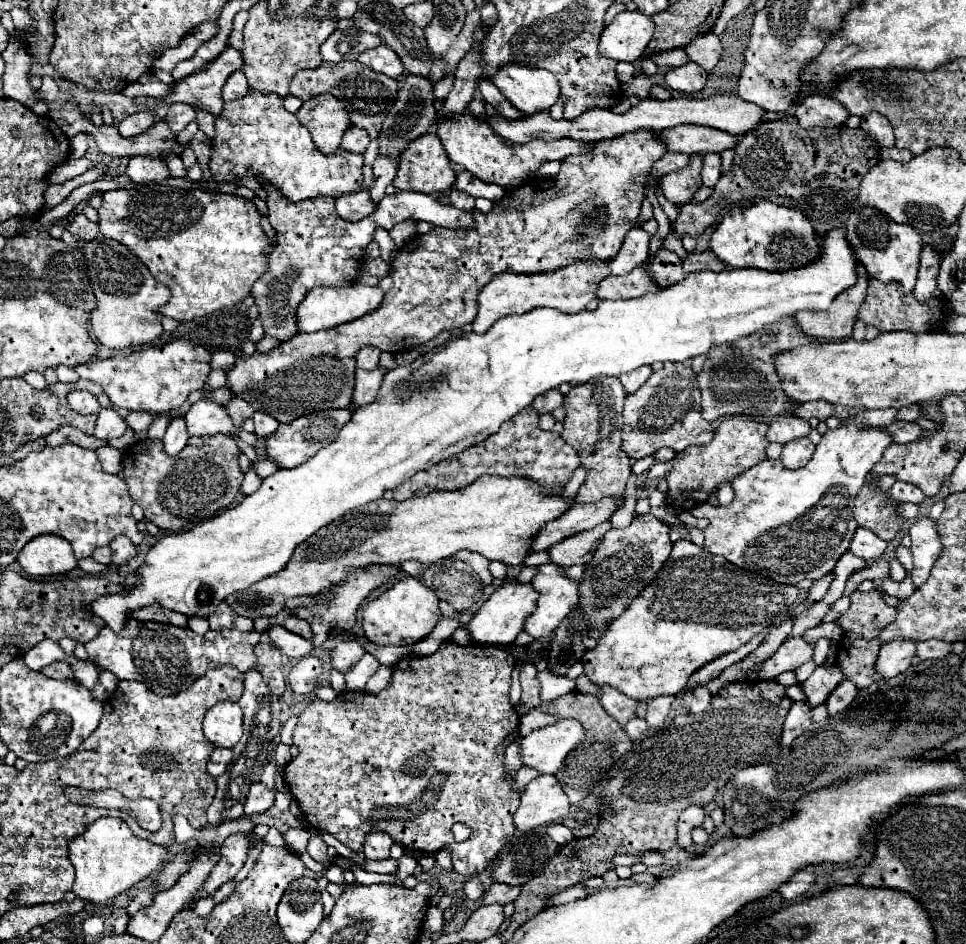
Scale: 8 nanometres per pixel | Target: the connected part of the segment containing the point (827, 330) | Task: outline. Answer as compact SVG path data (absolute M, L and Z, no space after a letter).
M860 265L858 267L858 281L852 289L846 289L832 301L828 311L800 311L796 313L798 327L816 339L844 339L852 335L852 327L858 315L858 309L866 297L868 287L868 273Z

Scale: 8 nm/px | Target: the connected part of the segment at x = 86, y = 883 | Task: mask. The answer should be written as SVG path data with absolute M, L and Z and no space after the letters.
M98 819L80 837L68 843L68 859L76 869L76 881L72 893L78 899L92 903L110 903L118 893L134 887L144 877L162 867L168 857L168 849L150 845L148 841L132 835L130 827L122 819Z

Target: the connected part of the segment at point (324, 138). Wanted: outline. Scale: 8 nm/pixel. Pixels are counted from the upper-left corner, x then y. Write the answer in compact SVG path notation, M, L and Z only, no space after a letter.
M332 93L312 97L298 109L296 117L310 131L314 145L324 155L330 155L340 147L342 135L350 127L348 111Z

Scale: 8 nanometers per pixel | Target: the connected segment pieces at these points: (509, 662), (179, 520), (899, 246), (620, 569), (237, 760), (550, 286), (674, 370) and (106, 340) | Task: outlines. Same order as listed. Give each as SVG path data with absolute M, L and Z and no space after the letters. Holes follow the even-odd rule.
M448 639L442 643L442 647L436 653L432 653L428 657L410 657L408 655L408 657L400 659L396 665L392 665L392 679L390 679L388 687L376 695L362 693L362 691L356 691L356 693L344 691L344 693L338 693L336 699L330 703L326 703L322 699L310 701L310 705L300 713L294 735L292 735L292 743L300 749L300 755L296 759L292 759L284 769L284 779L286 779L294 799L298 801L306 821L312 827L334 835L340 843L344 843L346 847L350 847L354 851L362 851L362 841L364 841L366 833L370 833L372 829L380 829L380 831L386 831L396 843L404 845L406 849L412 849L412 851L436 853L444 847L450 847L454 871L460 875L472 877L472 875L478 875L480 871L484 871L488 867L488 863L498 855L498 851L514 835L512 815L516 813L518 803L520 803L520 793L514 793L510 787L510 781L504 781L504 751L512 741L518 739L518 713L508 701L510 673L515 665L516 659L504 649L498 649L492 645L490 647L462 647L462 645L456 645L452 639ZM434 655L439 655L438 663L434 663L434 661L428 663L428 659L432 659ZM454 823L468 823L468 827L472 829L472 837L468 837L464 843L454 843L454 839L452 839Z
M194 435L188 439L188 445L176 457L170 457L164 453L164 445L160 439L144 439L122 451L122 467L124 467L122 475L124 475L124 481L128 483L134 503L138 503L144 509L146 519L164 531L178 533L178 531L192 529L194 525L210 519L212 515L226 509L236 499L244 479L238 467L238 455L240 455L240 449L232 437L196 437Z
M862 205L850 213L848 221L844 223L844 229L852 253L868 269L870 277L880 281L898 281L904 285L906 291L914 289L920 267L922 237L912 225L894 223L886 213Z
M648 513L634 517L626 529L610 529L604 535L594 559L586 565L584 579L580 581L580 609L588 617L588 625L598 627L600 623L616 619L632 599L650 585L672 551L668 533L670 527Z
M248 671L244 675L244 695L240 697L238 705L244 713L244 735L242 735L240 743L232 749L234 757L232 757L230 765L226 767L224 775L220 775L216 779L218 791L216 791L212 805L208 807L208 823L210 825L218 825L222 819L234 819L234 817L242 815L244 797L248 795L250 785L256 779L260 779L262 767L268 761L268 753L274 753L274 749L276 749L274 741L282 727L278 713L272 709L272 705L280 705L280 699L270 693L266 681L262 679L262 675L258 671Z
M574 261L570 265L564 265L556 271L542 271L542 273L530 273L530 275L496 275L478 297L478 317L474 319L472 327L476 333L486 333L490 325L506 315L512 313L528 313L536 307L554 307L562 313L578 313L596 299L598 283L610 275L610 267L606 261Z
M690 361L666 363L660 371L652 373L650 379L636 393L626 397L622 449L630 459L642 459L662 447L682 451L690 445L704 445L712 441L714 427L702 417L698 409L700 389Z
M104 235L94 237L84 247L92 289L98 299L96 311L90 315L92 333L96 341L108 349L128 349L128 347L142 347L152 343L156 337L162 335L162 315L158 307L170 301L170 289L158 283L148 267L122 243L108 239Z

